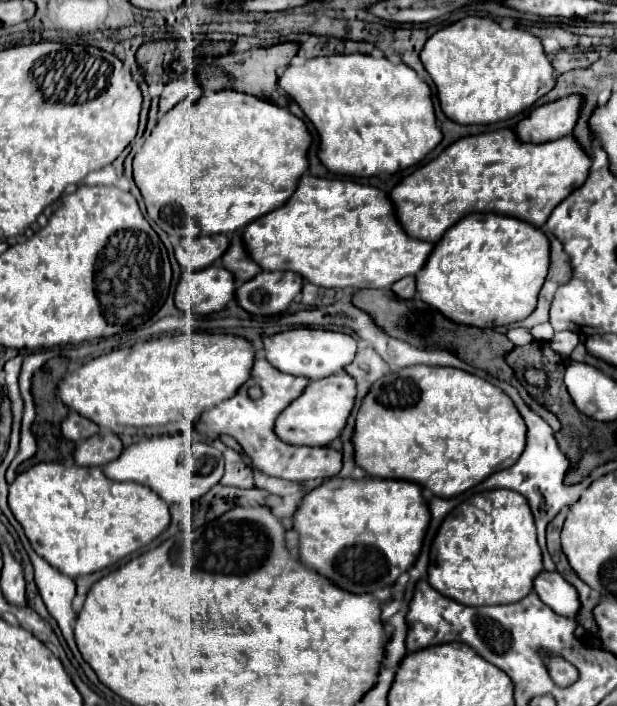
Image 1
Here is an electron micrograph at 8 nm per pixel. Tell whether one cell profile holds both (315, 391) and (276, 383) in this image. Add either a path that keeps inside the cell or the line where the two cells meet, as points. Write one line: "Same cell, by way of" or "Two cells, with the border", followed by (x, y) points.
Two cells, with the border (307, 386), (304, 388), (302, 395), (298, 396), (287, 408), (284, 408), (282, 413), (276, 418), (274, 430), (276, 436), (282, 440)

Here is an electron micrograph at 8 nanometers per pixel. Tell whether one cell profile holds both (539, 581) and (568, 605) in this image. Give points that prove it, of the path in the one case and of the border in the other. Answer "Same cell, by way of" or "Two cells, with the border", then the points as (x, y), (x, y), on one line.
Same cell, by way of (554, 592)

